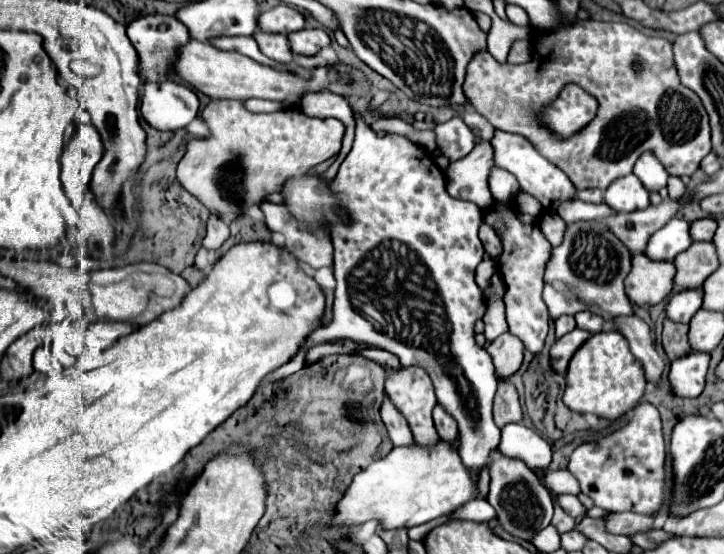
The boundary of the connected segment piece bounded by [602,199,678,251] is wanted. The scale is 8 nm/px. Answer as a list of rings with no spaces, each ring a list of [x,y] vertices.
[[[662,201],[660,205],[650,205],[642,211],[632,213],[616,213],[614,217],[602,219],[602,223],[608,223],[612,227],[612,233],[620,235],[624,243],[628,243],[630,251],[644,251],[648,237],[658,231],[670,217],[674,217],[678,211],[678,201]]]

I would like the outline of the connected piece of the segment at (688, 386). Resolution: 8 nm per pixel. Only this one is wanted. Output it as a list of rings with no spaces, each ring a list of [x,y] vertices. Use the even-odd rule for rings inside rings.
[[[690,351],[686,357],[672,361],[668,381],[670,389],[678,397],[698,397],[706,383],[706,371],[708,371],[708,353]]]

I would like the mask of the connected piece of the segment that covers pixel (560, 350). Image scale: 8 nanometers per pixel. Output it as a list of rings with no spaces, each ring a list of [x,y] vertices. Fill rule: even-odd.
[[[574,329],[570,331],[568,335],[564,335],[562,339],[558,339],[552,349],[550,349],[550,363],[552,363],[552,369],[560,375],[566,373],[566,367],[568,367],[568,361],[572,359],[574,351],[590,337],[588,331],[584,329]]]

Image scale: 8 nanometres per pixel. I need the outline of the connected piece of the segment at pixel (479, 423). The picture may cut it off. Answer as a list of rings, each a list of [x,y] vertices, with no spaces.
[[[388,133],[382,139],[354,139],[352,151],[342,161],[342,165],[338,169],[338,175],[336,175],[336,181],[334,181],[332,187],[334,187],[334,191],[338,191],[340,205],[350,213],[350,221],[344,221],[348,227],[342,227],[342,221],[334,219],[334,229],[332,229],[334,277],[336,277],[334,317],[332,317],[332,323],[322,325],[322,327],[318,327],[316,331],[312,331],[308,335],[304,345],[298,349],[298,353],[284,367],[280,367],[272,375],[272,381],[284,379],[284,377],[296,373],[298,369],[302,369],[304,363],[306,363],[308,349],[316,347],[320,343],[330,343],[330,341],[338,341],[338,339],[350,339],[350,341],[356,341],[356,343],[366,343],[366,345],[372,345],[372,347],[380,347],[380,349],[392,351],[394,355],[398,355],[402,365],[418,365],[418,367],[424,367],[432,375],[438,403],[442,403],[446,407],[446,411],[450,411],[450,415],[458,423],[458,431],[460,431],[460,447],[458,447],[458,451],[460,451],[462,461],[466,463],[466,467],[472,467],[472,471],[476,471],[476,467],[482,469],[488,463],[488,451],[492,451],[492,447],[498,447],[498,443],[500,443],[500,429],[496,427],[496,423],[492,419],[492,399],[494,399],[494,393],[496,393],[496,367],[492,363],[492,355],[488,355],[488,351],[476,343],[476,331],[474,331],[476,321],[480,317],[484,317],[484,313],[486,313],[484,295],[482,295],[480,287],[474,281],[474,271],[476,271],[478,263],[484,257],[484,247],[482,247],[482,241],[478,239],[478,229],[482,225],[484,211],[480,207],[476,207],[474,203],[470,203],[470,201],[456,201],[454,197],[450,197],[446,193],[444,173],[434,163],[434,157],[424,147],[420,147],[420,145],[412,143],[410,139],[406,139],[402,135],[396,135],[396,133]]]

